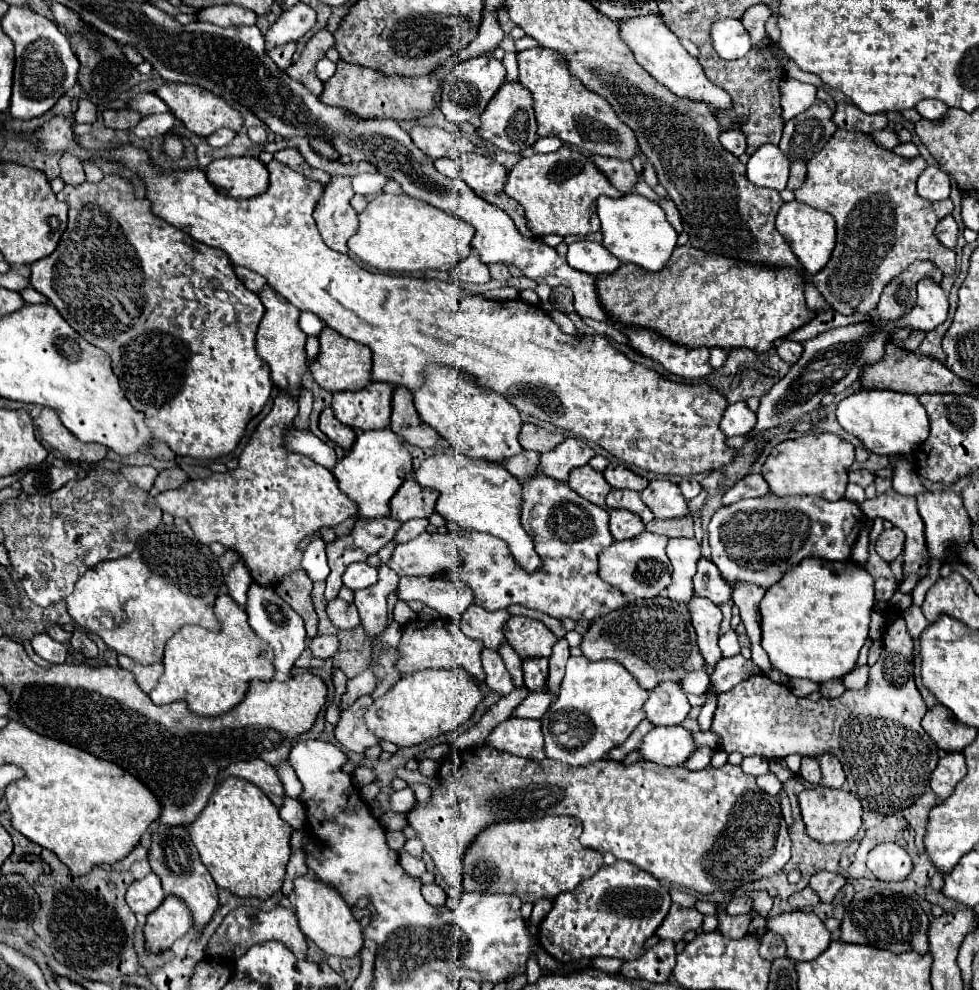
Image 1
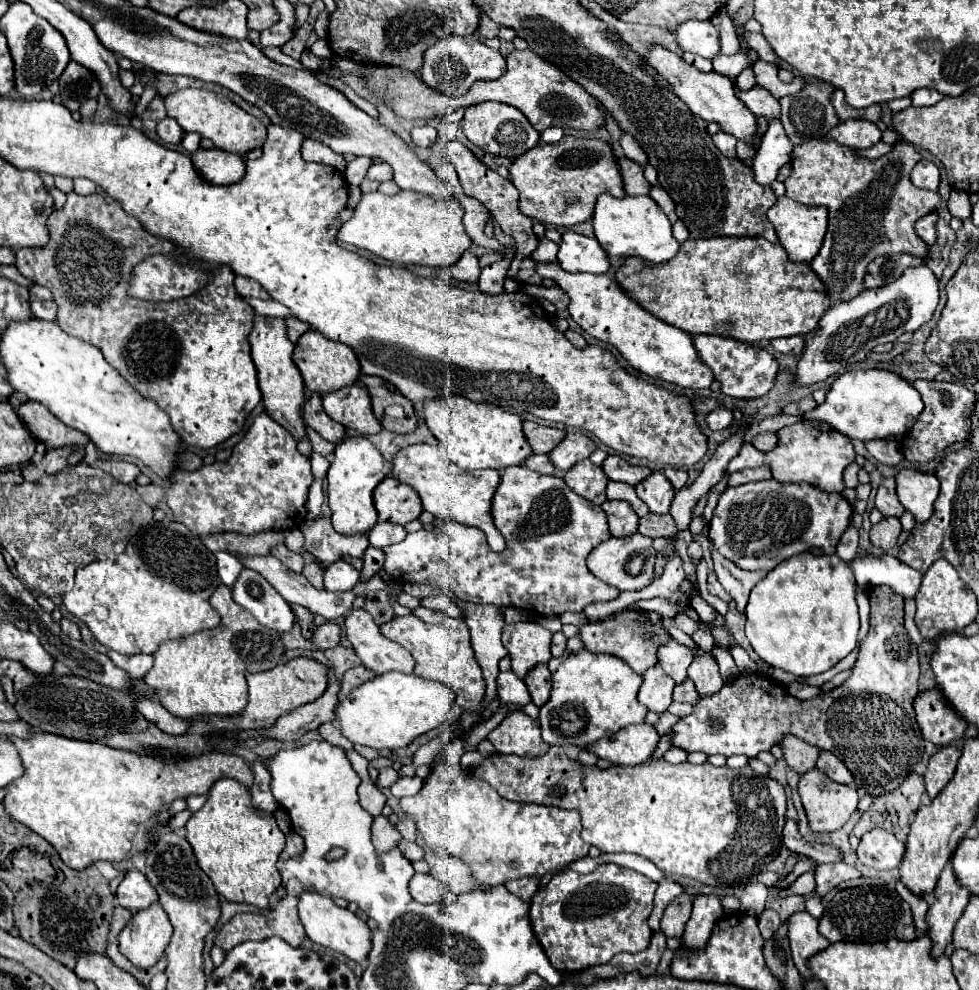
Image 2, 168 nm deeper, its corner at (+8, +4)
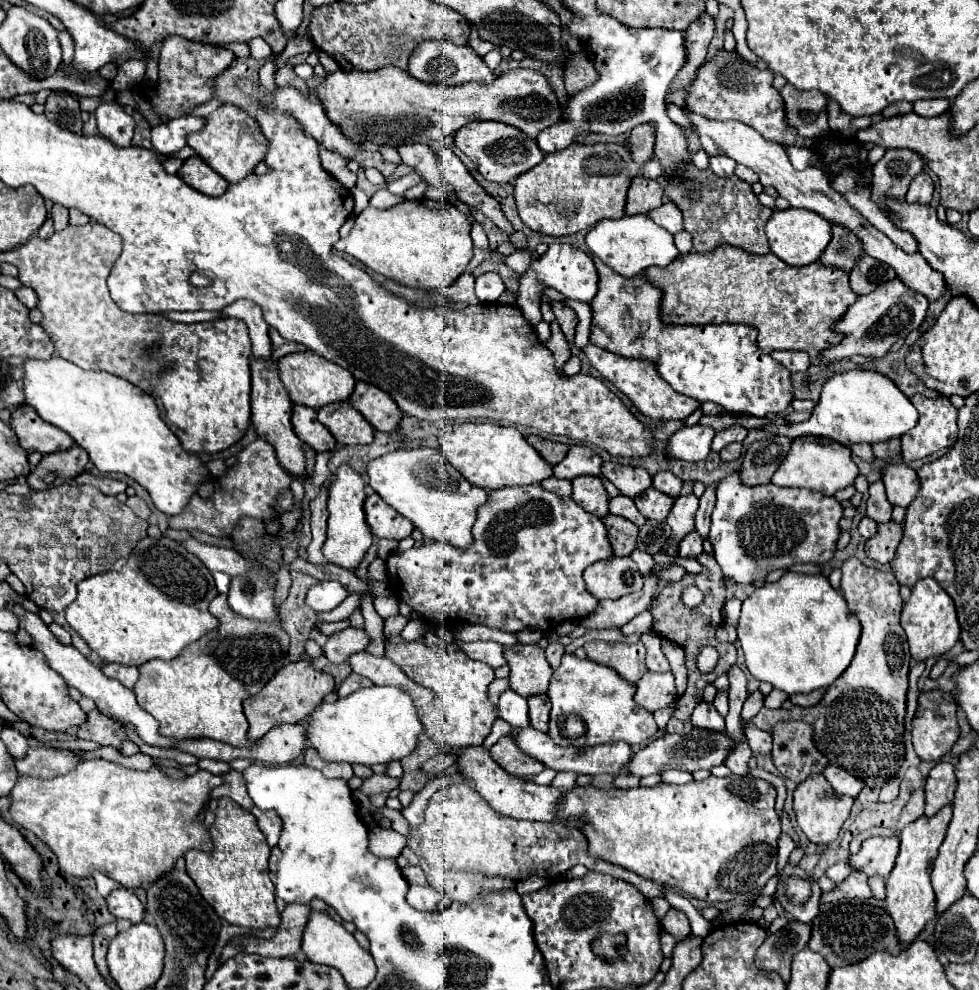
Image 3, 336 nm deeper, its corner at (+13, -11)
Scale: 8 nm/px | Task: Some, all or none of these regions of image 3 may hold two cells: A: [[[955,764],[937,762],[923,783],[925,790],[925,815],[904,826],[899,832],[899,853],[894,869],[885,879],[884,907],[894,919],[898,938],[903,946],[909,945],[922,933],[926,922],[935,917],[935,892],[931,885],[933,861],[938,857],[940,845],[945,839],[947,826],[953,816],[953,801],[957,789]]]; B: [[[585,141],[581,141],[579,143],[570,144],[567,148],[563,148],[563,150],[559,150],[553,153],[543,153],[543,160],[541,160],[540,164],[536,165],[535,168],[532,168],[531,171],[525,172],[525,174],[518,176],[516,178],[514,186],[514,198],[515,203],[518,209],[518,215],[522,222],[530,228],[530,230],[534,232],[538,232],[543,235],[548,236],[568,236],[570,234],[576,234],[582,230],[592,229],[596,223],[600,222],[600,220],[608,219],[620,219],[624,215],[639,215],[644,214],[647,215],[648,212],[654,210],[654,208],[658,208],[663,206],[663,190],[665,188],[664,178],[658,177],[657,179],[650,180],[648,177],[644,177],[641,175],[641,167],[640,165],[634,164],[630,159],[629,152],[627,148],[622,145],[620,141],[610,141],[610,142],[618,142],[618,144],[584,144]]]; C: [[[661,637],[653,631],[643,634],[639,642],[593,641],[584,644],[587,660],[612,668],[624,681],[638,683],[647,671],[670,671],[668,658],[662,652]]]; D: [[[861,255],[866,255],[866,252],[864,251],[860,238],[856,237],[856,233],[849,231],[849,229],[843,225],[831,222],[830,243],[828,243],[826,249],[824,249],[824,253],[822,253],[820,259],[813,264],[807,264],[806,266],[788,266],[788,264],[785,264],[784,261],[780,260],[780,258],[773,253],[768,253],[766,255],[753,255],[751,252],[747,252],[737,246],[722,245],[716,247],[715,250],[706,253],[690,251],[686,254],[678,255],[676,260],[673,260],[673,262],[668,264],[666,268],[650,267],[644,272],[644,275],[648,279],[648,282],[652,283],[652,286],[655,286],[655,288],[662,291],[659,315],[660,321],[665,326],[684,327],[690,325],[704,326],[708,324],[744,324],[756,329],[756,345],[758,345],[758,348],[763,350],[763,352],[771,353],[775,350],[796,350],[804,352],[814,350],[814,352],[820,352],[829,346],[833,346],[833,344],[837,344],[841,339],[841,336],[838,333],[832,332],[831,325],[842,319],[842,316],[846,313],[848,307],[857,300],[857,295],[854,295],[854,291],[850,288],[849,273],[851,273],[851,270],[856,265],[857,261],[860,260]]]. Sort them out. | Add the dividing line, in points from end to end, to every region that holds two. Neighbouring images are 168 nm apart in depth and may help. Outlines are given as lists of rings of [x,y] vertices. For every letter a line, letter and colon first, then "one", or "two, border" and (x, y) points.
A: two, border (952, 803), (946, 803), (931, 816), (925, 815)
B: two, border (640, 175), (637, 174), (627, 187), (624, 204), (625, 214)
C: two, border (641, 640), (646, 649), (644, 665), (647, 670)
D: two, border (817, 262), (831, 267), (838, 267), (848, 273)

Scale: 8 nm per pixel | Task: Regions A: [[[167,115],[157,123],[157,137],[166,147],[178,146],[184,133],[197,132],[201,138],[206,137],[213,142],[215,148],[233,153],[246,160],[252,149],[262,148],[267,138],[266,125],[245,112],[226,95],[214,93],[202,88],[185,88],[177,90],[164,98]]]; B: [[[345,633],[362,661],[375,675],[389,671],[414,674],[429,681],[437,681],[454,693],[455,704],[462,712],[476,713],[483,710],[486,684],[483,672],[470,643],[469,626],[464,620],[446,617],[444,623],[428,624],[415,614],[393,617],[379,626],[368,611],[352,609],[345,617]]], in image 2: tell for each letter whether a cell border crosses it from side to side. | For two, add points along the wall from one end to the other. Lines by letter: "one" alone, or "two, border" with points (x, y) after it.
A: two, border (165, 115), (170, 116), (184, 132)
B: two, border (380, 626), (380, 632), (385, 637), (400, 644), (412, 657), (415, 662), (413, 673)

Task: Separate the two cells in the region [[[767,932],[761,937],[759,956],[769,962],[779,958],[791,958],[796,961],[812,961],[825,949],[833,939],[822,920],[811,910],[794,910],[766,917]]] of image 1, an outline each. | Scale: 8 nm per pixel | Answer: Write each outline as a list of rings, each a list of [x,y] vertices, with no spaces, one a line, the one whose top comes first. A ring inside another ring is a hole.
[[[794,910],[766,917],[767,932],[783,937],[786,958],[796,961],[812,961],[833,939],[822,920],[811,910]]]
[[[766,932],[760,940],[759,956],[769,962],[786,958],[786,943],[783,937]]]

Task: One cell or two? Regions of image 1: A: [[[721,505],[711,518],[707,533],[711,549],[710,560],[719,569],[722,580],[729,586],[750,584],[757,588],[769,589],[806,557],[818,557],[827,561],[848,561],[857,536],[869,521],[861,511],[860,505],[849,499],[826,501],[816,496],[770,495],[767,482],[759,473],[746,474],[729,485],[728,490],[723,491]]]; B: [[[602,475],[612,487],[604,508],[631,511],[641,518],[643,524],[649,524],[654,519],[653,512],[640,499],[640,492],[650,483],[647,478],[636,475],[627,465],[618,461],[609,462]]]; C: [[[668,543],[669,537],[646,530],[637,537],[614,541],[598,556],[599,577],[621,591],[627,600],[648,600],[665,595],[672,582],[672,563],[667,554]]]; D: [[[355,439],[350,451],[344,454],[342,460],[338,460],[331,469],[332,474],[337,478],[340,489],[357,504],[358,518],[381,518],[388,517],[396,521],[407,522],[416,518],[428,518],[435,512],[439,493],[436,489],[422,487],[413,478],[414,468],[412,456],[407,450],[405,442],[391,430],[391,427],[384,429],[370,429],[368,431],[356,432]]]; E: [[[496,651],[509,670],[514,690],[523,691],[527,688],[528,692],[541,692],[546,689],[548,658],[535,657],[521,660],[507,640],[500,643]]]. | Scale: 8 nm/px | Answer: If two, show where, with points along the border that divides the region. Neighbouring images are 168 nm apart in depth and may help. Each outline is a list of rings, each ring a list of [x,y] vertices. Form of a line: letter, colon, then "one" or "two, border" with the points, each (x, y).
A: two, border (768, 493), (762, 496), (743, 498), (722, 506)
B: two, border (612, 488), (628, 488), (639, 492)
C: one
D: two, border (410, 476), (392, 495), (388, 504), (390, 515)
E: two, border (522, 660), (521, 670), (526, 687)

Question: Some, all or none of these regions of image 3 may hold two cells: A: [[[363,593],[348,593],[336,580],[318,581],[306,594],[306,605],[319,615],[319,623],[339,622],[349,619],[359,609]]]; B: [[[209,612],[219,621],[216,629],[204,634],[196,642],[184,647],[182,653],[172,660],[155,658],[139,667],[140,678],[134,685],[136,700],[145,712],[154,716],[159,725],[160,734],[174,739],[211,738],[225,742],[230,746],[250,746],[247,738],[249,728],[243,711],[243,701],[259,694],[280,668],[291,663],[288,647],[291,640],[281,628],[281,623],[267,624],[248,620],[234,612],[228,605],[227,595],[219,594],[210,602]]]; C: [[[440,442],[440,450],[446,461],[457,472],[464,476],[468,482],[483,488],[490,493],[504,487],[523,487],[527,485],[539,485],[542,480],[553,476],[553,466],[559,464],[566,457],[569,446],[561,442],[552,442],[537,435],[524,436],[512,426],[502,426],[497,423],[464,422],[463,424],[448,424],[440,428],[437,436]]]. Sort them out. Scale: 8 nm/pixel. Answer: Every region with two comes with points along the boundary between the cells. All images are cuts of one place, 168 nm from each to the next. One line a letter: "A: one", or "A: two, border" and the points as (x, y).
A: two, border (349, 595), (336, 607), (318, 613)
B: one
C: two, border (525, 437), (527, 443), (552, 467)

